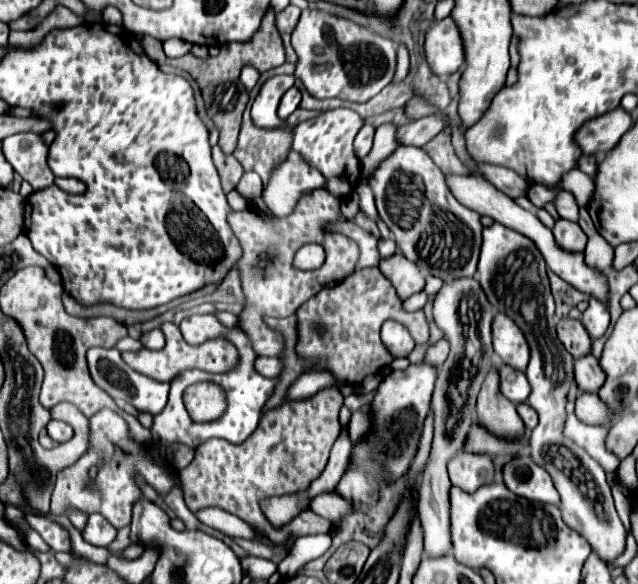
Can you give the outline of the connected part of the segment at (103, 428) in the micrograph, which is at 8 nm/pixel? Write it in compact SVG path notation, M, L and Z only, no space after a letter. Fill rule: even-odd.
M93 416L91 418L91 442L93 446L83 454L73 466L67 470L61 470L57 474L57 486L53 490L51 498L51 512L63 514L65 508L79 508L87 514L99 512L103 514L115 528L129 526L131 522L131 508L135 500L141 498L141 492L137 484L133 482L133 474L139 472L159 494L165 494L169 488L173 488L173 478L169 476L169 470L159 468L155 462L147 458L145 446L131 440L127 436L127 428L123 428L123 420L119 416ZM99 460L105 460L105 464L99 468L97 476L91 484L85 484L85 476L93 464Z

